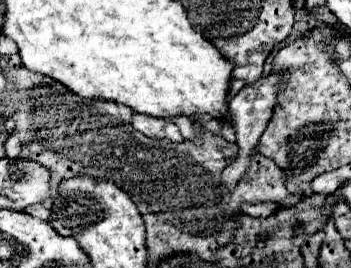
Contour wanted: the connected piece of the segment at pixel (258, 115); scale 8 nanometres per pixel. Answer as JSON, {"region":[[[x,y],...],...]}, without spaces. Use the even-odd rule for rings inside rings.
{"region":[[[268,74],[264,78],[260,78],[258,82],[250,84],[250,86],[244,86],[234,98],[232,98],[232,108],[230,108],[230,102],[228,102],[228,116],[232,120],[232,126],[236,130],[236,144],[238,144],[238,156],[232,160],[232,164],[228,164],[224,170],[222,170],[222,182],[226,186],[226,190],[234,190],[236,182],[240,182],[240,178],[244,176],[244,172],[248,170],[250,162],[252,162],[252,156],[256,152],[256,144],[262,136],[262,130],[266,128],[268,120],[272,118],[272,110],[276,106],[276,92],[278,92],[278,84],[280,84],[280,78],[276,74]]]}

